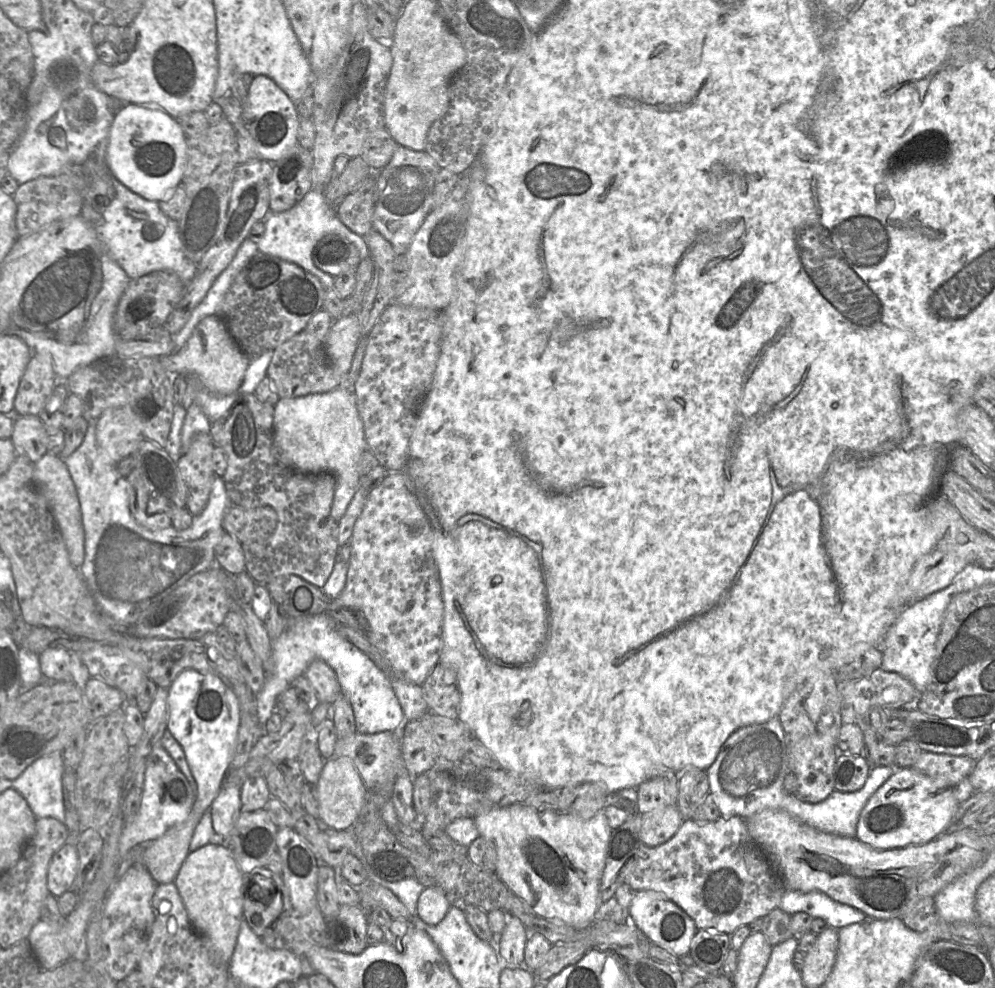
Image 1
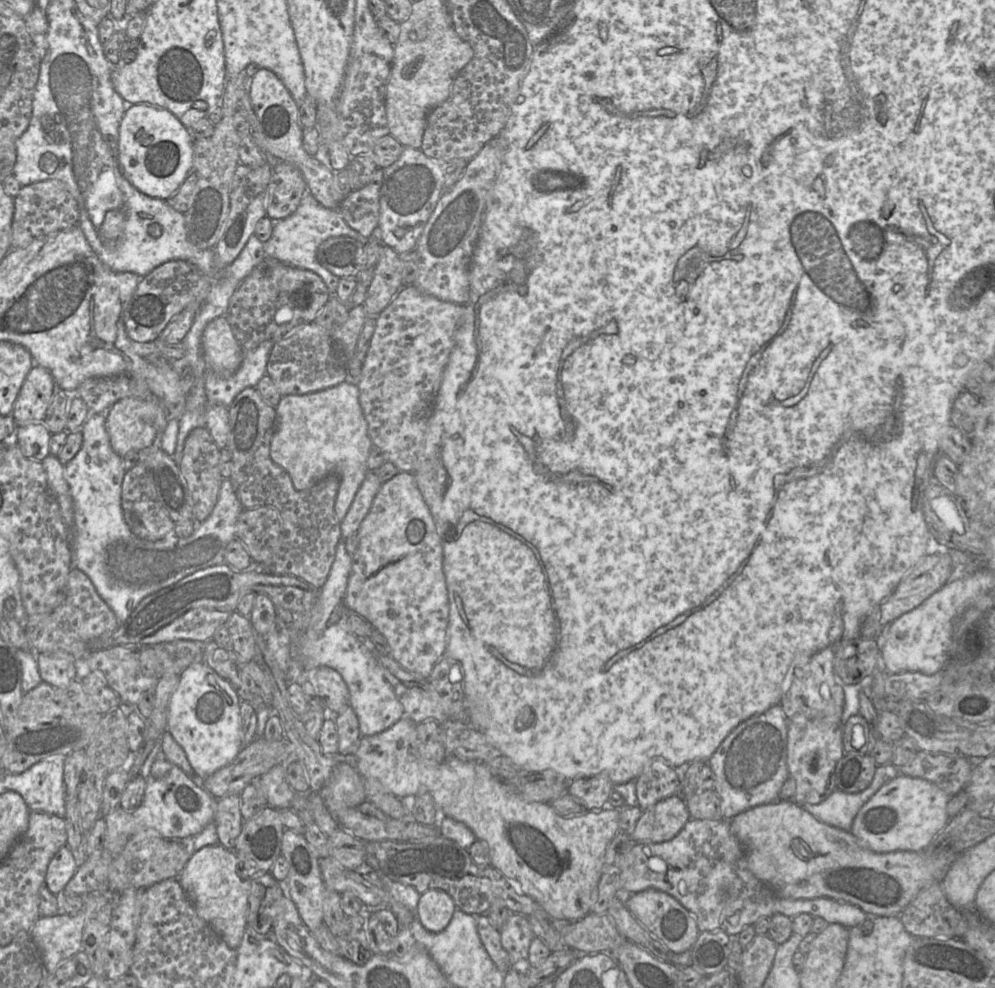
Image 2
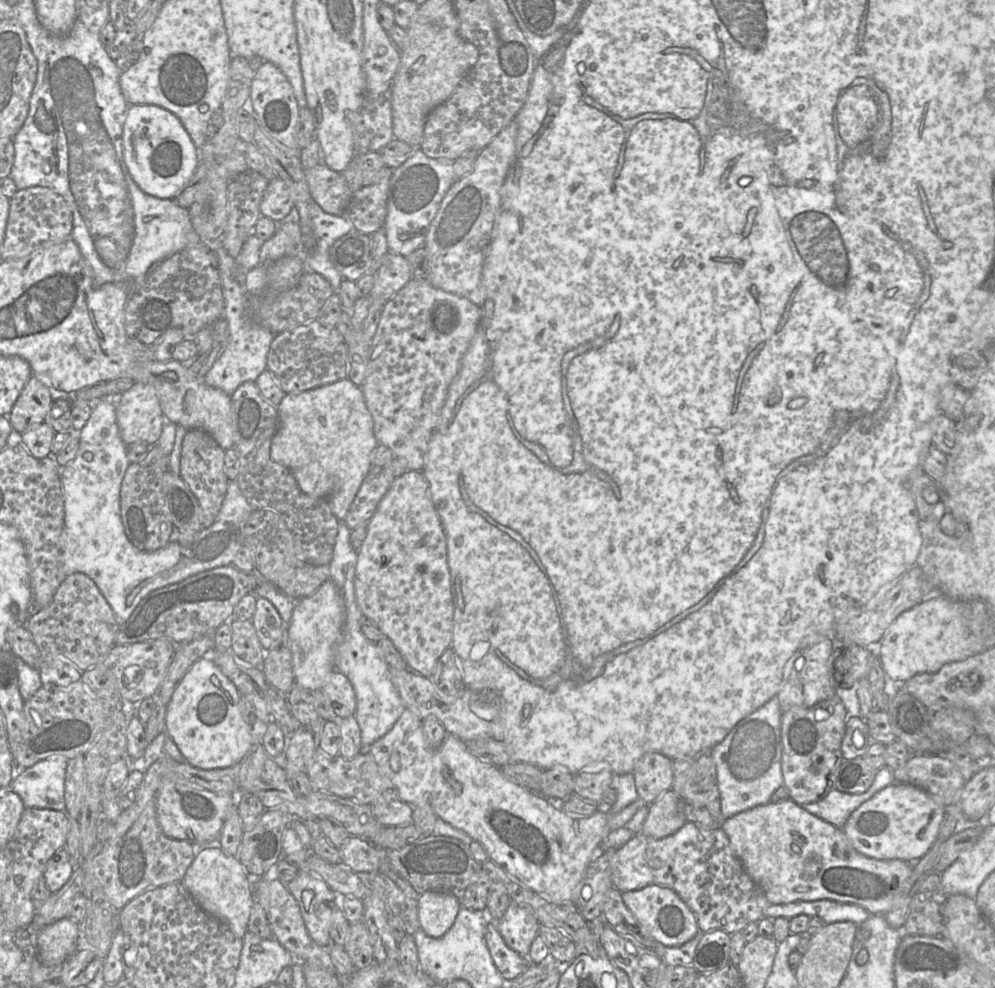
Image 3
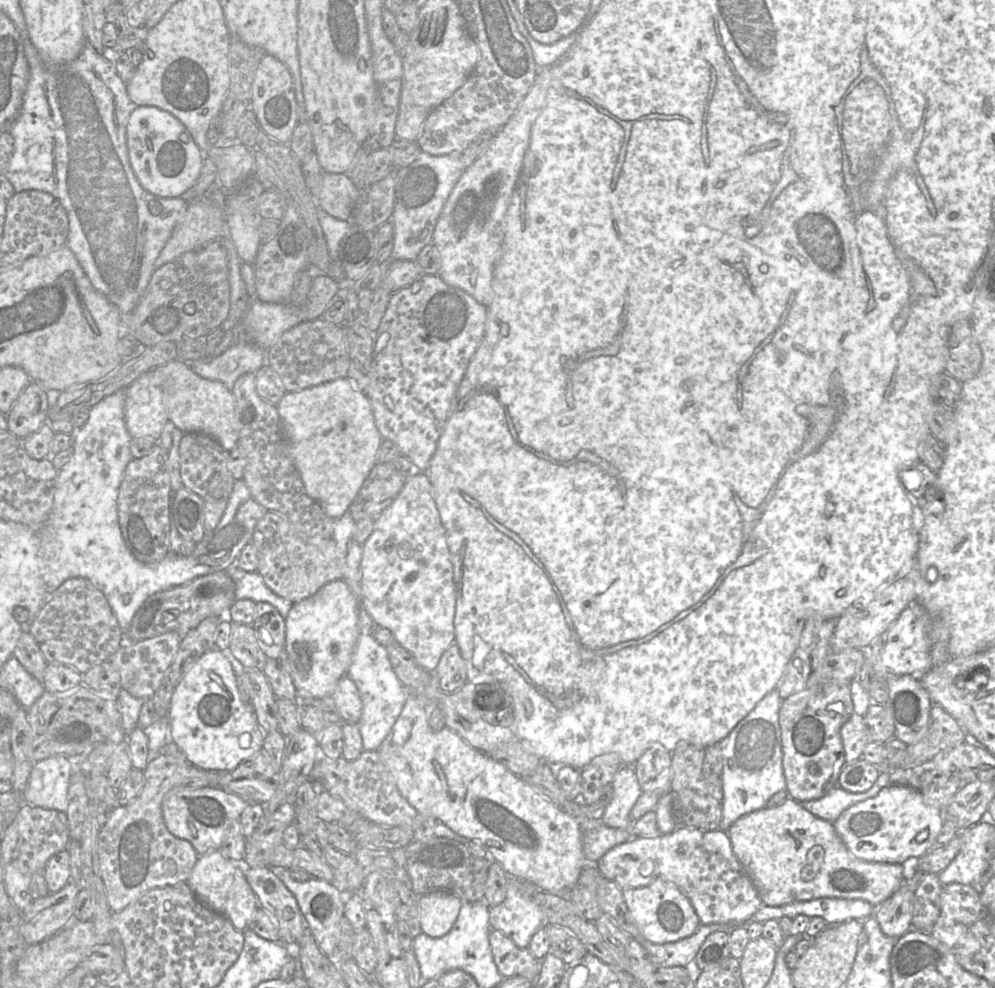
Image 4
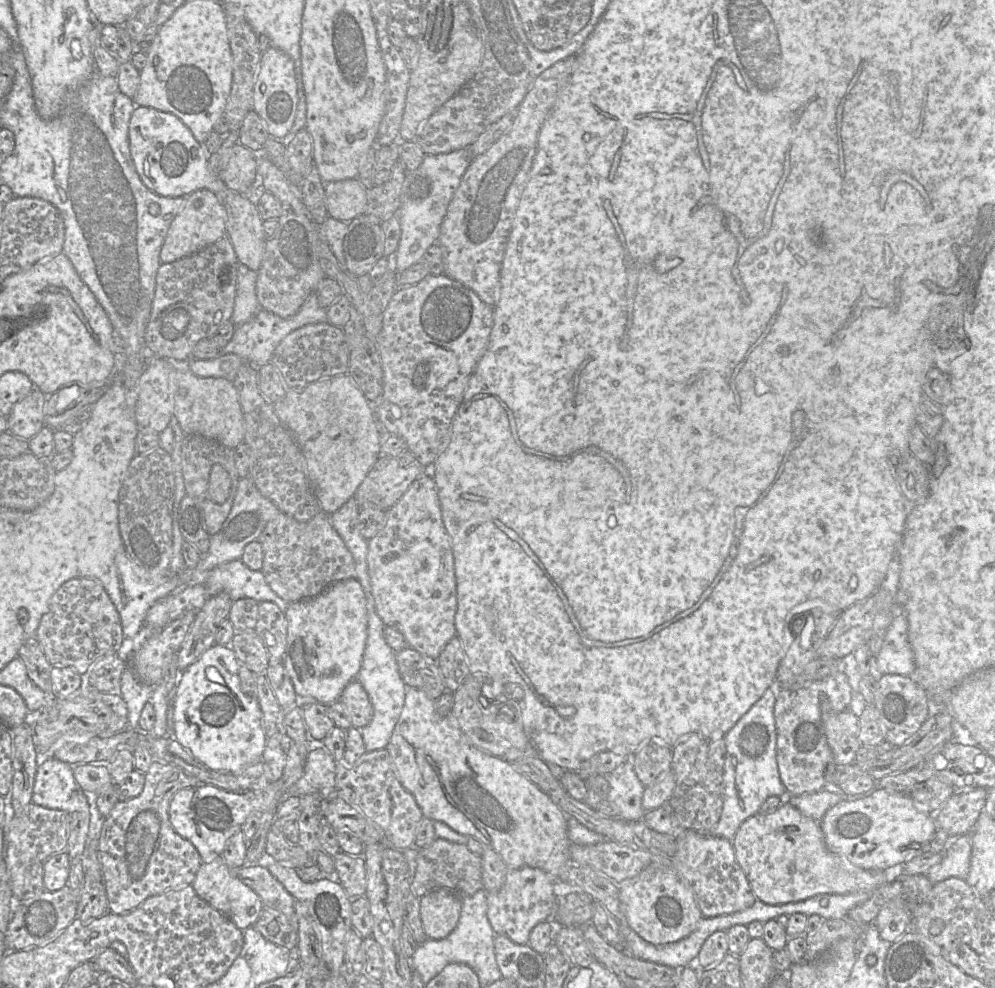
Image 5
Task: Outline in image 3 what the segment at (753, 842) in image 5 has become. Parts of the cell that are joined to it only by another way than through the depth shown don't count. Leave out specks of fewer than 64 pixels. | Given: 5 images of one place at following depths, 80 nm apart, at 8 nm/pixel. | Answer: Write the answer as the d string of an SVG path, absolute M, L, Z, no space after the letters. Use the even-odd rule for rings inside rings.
M790 797L781 802L768 802L767 804L756 806L749 810L742 811L735 816L722 820L721 828L727 835L730 846L735 855L740 860L743 869L750 876L750 878L757 884L757 886L764 892L766 898L771 904L788 904L796 901L814 901L829 899L833 901L851 903L866 909L871 915L884 915L896 903L903 898L903 887L912 875L912 865L904 860L878 860L867 857L859 853L850 843L848 837L842 829L826 822L825 820L809 813L802 805L794 802Z

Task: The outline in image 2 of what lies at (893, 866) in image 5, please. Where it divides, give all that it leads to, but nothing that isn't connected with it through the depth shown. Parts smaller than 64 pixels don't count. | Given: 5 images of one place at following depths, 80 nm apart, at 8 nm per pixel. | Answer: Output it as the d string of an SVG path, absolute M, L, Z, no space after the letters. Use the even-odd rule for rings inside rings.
M898 773L860 808L850 832L875 853L923 851L949 821L948 800L949 796L936 785Z

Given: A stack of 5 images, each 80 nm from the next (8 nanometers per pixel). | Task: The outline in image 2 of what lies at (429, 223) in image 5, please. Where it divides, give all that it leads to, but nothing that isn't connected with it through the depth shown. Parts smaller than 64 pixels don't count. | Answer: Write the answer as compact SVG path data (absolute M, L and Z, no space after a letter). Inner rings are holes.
M404 147L399 158L383 169L380 216L376 234L383 244L399 255L416 248L425 225L444 193L443 185L447 165L447 162L426 156L420 148Z

